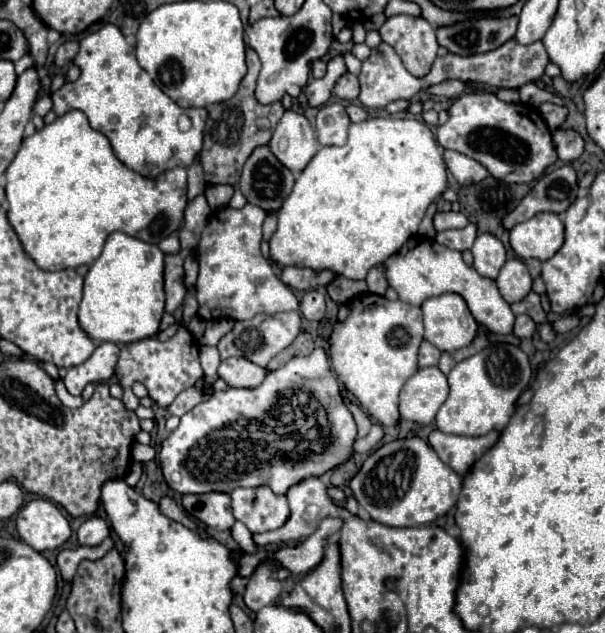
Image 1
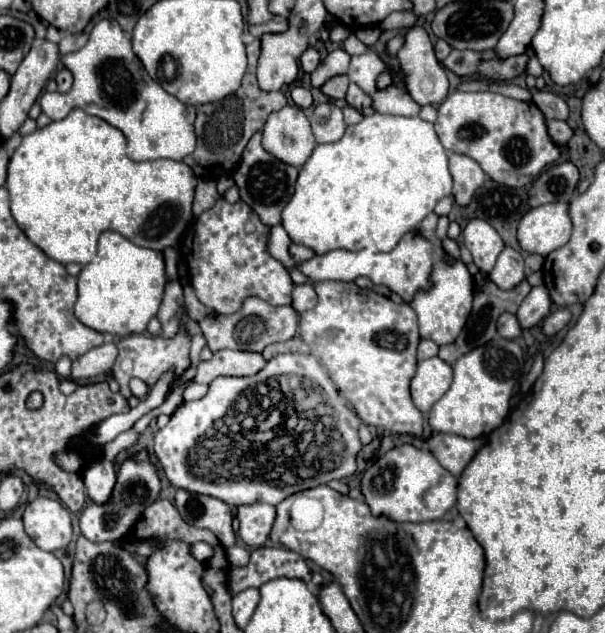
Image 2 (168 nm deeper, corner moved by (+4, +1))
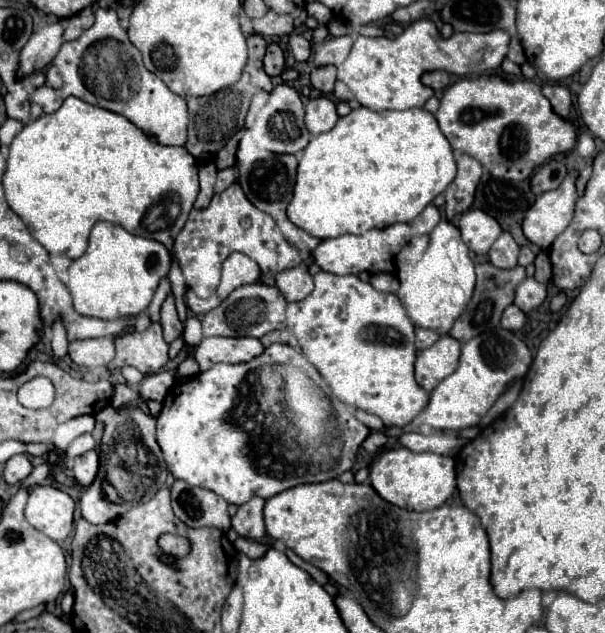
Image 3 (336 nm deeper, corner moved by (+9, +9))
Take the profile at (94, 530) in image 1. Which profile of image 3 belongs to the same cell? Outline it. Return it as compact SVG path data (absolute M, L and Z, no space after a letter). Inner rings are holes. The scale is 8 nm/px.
M107 405L97 413L97 419L105 423L101 439L101 467L95 481L81 495L81 515L93 525L109 523L121 517L131 507L149 501L167 479L167 467L161 449L155 441L155 417L145 415L141 409L113 409ZM115 471L115 483L109 473Z

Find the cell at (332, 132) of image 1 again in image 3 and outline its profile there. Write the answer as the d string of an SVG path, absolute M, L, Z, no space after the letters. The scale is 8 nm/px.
M317 97L309 99L305 105L305 125L311 135L319 135L325 131L331 131L337 123L337 111L335 103L329 97Z

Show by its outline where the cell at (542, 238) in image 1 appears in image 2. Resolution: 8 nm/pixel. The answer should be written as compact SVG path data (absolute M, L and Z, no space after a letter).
M548 203L528 211L518 225L518 241L524 251L546 257L560 245L568 243L572 233L572 221L568 215L568 203Z

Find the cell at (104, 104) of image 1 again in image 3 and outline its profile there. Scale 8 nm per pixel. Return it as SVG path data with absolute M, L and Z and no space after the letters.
M97 9L95 23L79 39L65 41L53 59L53 65L63 77L61 89L39 87L33 93L33 103L41 105L45 113L53 113L61 103L73 95L85 103L99 105L107 111L127 117L145 135L155 137L159 145L179 147L187 141L187 101L175 95L159 77L145 69L139 49L131 45L127 33L121 29L113 9Z

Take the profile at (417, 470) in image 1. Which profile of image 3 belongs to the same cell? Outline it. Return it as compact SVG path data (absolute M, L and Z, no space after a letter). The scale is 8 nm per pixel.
M407 447L385 451L369 469L371 487L389 503L409 511L431 511L443 505L455 491L453 457L437 453L413 453Z

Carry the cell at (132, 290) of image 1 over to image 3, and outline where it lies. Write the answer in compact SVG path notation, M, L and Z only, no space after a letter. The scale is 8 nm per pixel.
M99 221L89 235L87 251L69 267L67 287L73 297L73 307L79 315L109 321L137 315L149 307L159 279L169 273L169 265L171 255L159 241L137 237L121 225Z

